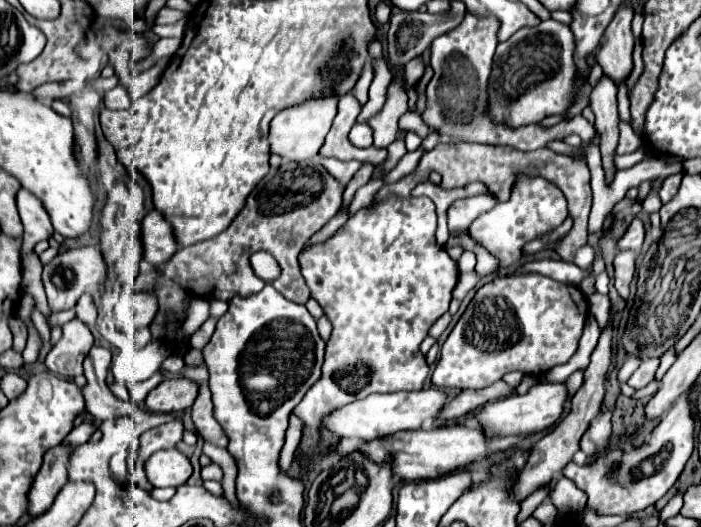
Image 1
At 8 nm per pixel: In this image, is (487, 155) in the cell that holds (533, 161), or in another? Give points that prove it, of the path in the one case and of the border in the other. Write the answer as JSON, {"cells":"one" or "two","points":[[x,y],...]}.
{"cells":"one","points":[[510,160]]}

